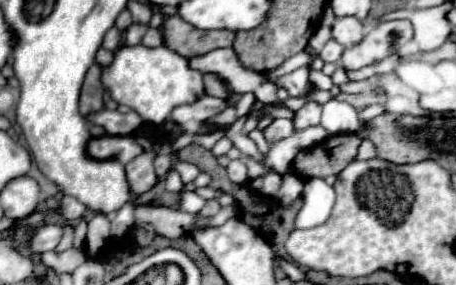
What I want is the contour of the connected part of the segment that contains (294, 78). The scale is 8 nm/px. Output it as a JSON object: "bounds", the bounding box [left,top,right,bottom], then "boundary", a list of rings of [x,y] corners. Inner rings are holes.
{"bounds":[277,63,311,97],"boundary":[[[307,63],[303,67],[299,67],[297,71],[281,77],[277,81],[277,87],[289,89],[291,97],[303,97],[305,91],[307,91],[307,87],[309,87],[309,71],[311,71],[311,63]]]}

